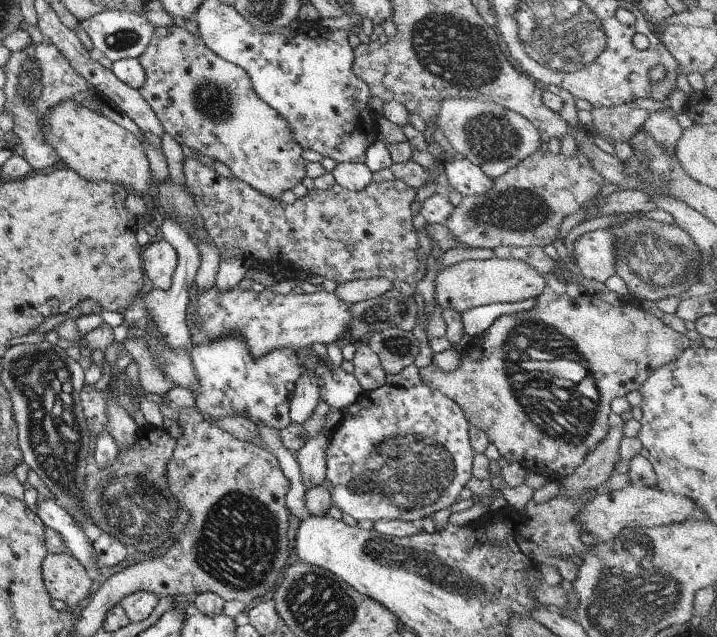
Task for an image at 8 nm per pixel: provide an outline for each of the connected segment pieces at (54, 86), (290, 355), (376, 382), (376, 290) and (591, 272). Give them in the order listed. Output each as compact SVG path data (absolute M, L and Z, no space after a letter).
M44 39L40 44L30 42L27 48L19 52L10 52L9 59L2 69L5 74L5 84L2 88L5 102L2 109L13 116L12 131L19 138L12 152L21 156L32 170L45 170L59 162L59 156L43 138L41 120L45 118L45 114L59 102L67 100L73 100L89 110L98 111L97 102L93 100L85 78L81 78L69 66L69 62L59 54L59 50L49 40Z
M221 336L208 344L192 347L189 355L199 384L197 394L194 395L194 406L202 415L208 414L213 419L243 416L277 432L287 428L287 400L293 394L293 380L299 378L305 364L297 352L291 348L275 348L261 358L253 358L241 336Z
M366 341L355 344L352 358L353 376L357 379L362 392L372 391L385 385L385 372L381 368L379 358L373 354Z
M386 278L359 279L338 284L334 293L345 302L355 304L357 302L374 299L388 290L393 289L391 281Z
M605 229L584 232L573 241L575 266L587 280L605 282L615 274L615 236Z

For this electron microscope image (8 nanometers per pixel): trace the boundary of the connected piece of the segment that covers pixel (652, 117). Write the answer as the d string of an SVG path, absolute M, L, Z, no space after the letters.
M671 110L649 111L648 114L641 128L652 136L657 144L661 144L669 156L673 156L675 143L682 131L677 124L675 114L671 114Z

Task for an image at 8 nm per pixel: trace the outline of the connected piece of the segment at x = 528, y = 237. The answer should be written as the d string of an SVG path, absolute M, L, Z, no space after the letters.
M579 148L572 156L537 149L517 166L493 179L489 192L461 197L444 225L453 234L455 246L463 248L553 245L562 220L573 216L585 202L595 199L604 182Z

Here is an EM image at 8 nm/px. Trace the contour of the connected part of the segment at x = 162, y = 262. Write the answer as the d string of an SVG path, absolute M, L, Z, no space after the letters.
M157 237L143 247L140 259L147 285L167 291L177 264L175 250Z

